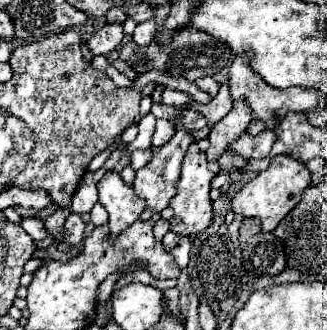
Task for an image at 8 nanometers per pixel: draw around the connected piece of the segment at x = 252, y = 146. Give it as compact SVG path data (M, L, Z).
M261 131L257 135L245 133L235 143L231 143L231 149L247 159L263 159L269 155L273 143L275 143L275 131Z

